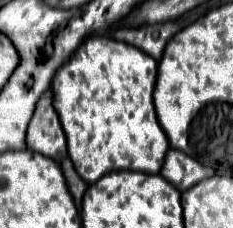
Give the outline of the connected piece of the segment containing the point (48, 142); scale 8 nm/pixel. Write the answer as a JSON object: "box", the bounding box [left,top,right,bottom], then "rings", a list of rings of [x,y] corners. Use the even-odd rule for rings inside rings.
{"box":[26,88,66,162],"rings":[[[48,88],[44,96],[40,96],[34,116],[28,124],[26,144],[32,152],[40,152],[56,162],[66,158],[66,136],[62,132],[62,124],[52,108],[52,90]]]}

